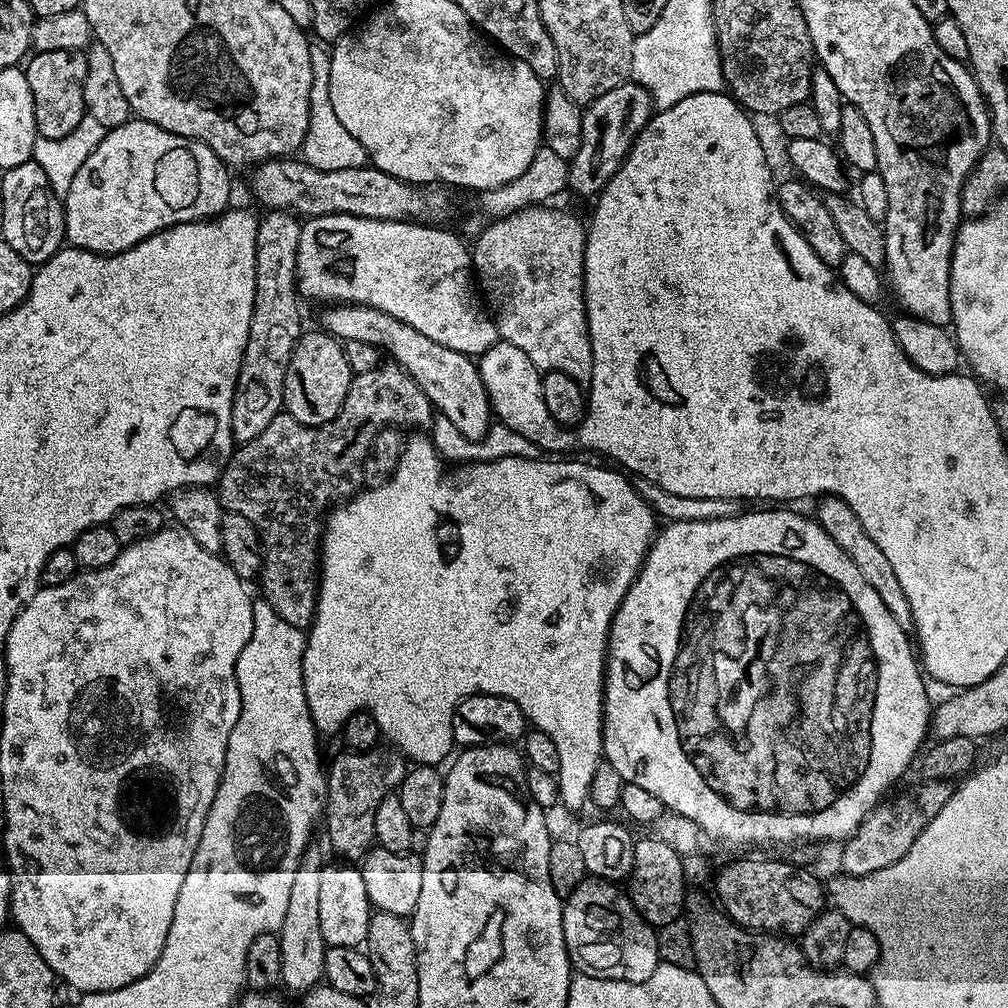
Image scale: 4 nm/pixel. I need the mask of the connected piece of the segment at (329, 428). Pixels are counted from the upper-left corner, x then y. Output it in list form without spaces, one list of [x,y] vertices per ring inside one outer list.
[[[384,362],[374,370],[353,375],[346,402],[342,402],[342,410],[338,410],[330,422],[322,426],[306,426],[281,410],[274,422],[270,422],[270,426],[258,434],[258,438],[239,445],[233,451],[214,491],[225,512],[242,514],[242,518],[254,526],[260,547],[264,550],[264,564],[258,577],[259,595],[271,606],[274,614],[278,614],[278,618],[301,630],[311,628],[312,620],[316,617],[316,599],[320,597],[322,517],[333,506],[355,496],[365,487],[364,464],[377,434],[393,426],[404,430],[427,429],[433,415],[432,403],[408,371],[395,362]]]

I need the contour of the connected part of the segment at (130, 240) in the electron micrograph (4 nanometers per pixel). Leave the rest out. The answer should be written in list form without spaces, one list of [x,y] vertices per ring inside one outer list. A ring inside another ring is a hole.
[[[130,118],[122,126],[105,131],[102,142],[98,142],[94,154],[82,162],[70,190],[62,197],[67,243],[74,248],[113,256],[176,224],[211,220],[229,207],[232,180],[228,175],[229,169],[216,157],[214,150],[210,150],[210,146],[170,134],[145,120]]]

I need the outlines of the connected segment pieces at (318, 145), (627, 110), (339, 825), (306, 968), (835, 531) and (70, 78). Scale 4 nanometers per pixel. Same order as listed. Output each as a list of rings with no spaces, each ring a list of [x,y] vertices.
[[[310,43],[310,70],[312,71],[312,85],[310,86],[310,126],[306,130],[302,159],[304,163],[314,166],[314,170],[350,170],[351,168],[363,168],[369,163],[368,152],[338,122],[334,114],[334,106],[330,106],[330,94],[328,83],[330,82],[330,58],[331,51],[323,43]]]
[[[625,82],[606,90],[594,98],[581,111],[582,142],[578,152],[568,161],[568,188],[580,196],[595,197],[614,178],[614,174],[628,157],[632,143],[654,114],[654,105],[650,94],[641,84]]]
[[[377,746],[365,752],[344,750],[332,765],[327,765],[328,794],[322,816],[328,819],[328,836],[341,861],[360,862],[372,851],[376,844],[374,814],[382,806],[382,798],[399,789],[405,771],[405,757],[392,746]]]
[[[316,842],[309,843],[294,876],[294,886],[290,888],[290,903],[286,905],[286,918],[279,930],[282,946],[281,985],[295,994],[309,992],[324,980],[324,949],[322,926],[318,926],[318,897],[322,891],[322,870],[326,857],[320,853]]]
[[[825,496],[817,504],[820,505],[814,511],[816,523],[822,526],[822,530],[826,530],[826,534],[830,534],[830,538],[834,538],[834,542],[838,542],[838,546],[842,546],[842,550],[846,550],[846,554],[850,554],[850,562],[854,562],[854,566],[858,566],[861,571],[862,578],[874,586],[874,591],[878,598],[882,598],[886,610],[890,610],[894,622],[898,622],[904,632],[911,633],[914,629],[914,614],[910,610],[906,590],[902,590],[902,582],[898,582],[898,574],[894,574],[894,566],[890,566],[886,554],[882,554],[878,542],[874,542],[874,538],[866,534],[866,526],[858,522],[858,514],[854,514],[854,510],[850,510],[848,503],[840,496]]]
[[[74,50],[36,52],[23,65],[23,69],[26,82],[30,82],[30,94],[34,98],[37,137],[66,138],[66,134],[70,134],[70,130],[74,130],[74,126],[78,126],[78,122],[82,122],[86,115],[82,98],[82,90],[86,86],[85,53]]]

